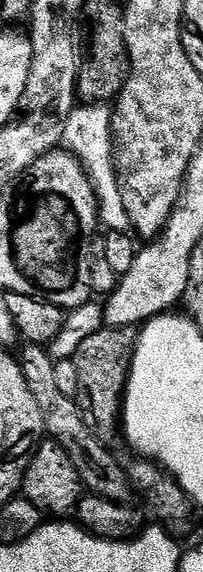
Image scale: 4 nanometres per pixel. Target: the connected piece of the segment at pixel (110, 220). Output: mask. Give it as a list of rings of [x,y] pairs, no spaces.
[[[82,103],[74,107],[65,123],[64,147],[82,164],[93,184],[93,192],[99,205],[99,220],[106,229],[124,232],[130,227],[127,210],[123,210],[123,194],[119,194],[117,171],[113,169],[113,117],[104,104]]]

